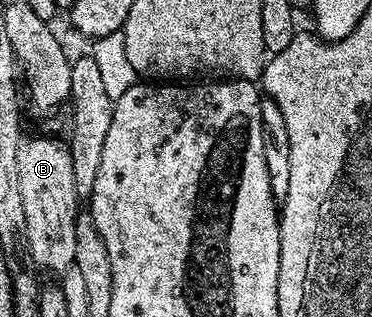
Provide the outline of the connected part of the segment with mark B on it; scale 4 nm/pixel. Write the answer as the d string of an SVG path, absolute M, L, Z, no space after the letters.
M42 134L24 139L17 161L21 199L25 201L25 226L29 234L31 262L44 273L62 274L75 263L77 254L77 218L81 215L81 197L73 186L73 158L64 141Z

